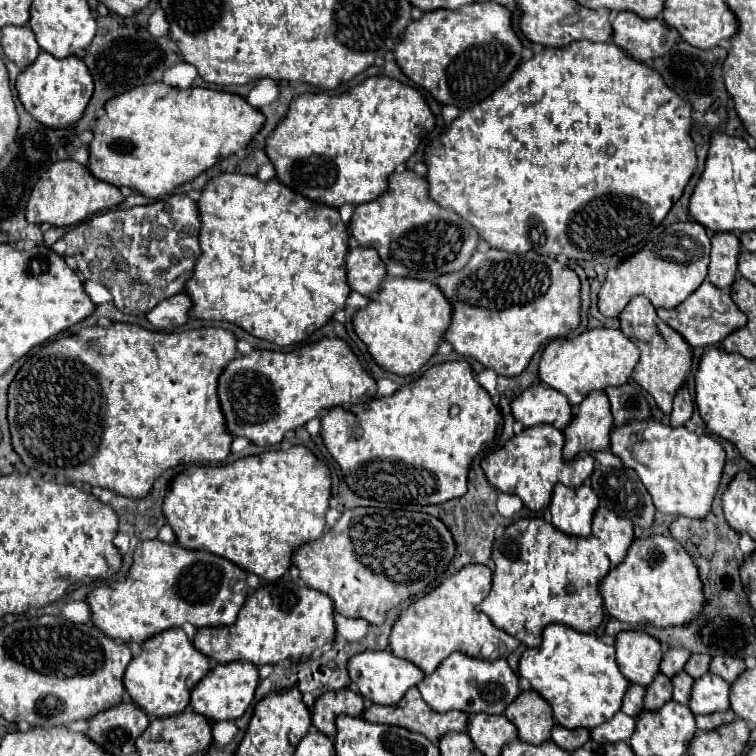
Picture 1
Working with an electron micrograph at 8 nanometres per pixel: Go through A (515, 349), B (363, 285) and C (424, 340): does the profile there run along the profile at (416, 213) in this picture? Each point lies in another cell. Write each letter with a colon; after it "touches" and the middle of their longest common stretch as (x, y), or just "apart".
A: touches (455, 270)
B: touches (376, 252)
C: touches (411, 277)

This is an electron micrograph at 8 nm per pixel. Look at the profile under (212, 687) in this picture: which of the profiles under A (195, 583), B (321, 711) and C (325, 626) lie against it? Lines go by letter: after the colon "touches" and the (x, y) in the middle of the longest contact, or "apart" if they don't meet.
A: apart
B: apart
C: touches (239, 661)

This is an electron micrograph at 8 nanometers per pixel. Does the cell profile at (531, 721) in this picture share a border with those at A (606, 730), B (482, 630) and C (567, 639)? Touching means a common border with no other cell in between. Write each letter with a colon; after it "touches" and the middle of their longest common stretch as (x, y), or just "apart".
A: apart
B: apart
C: touches (546, 702)

